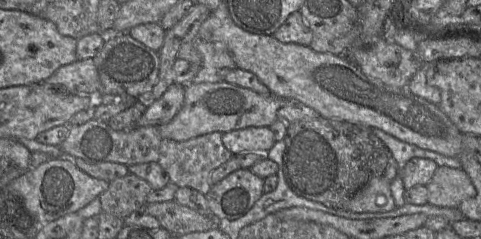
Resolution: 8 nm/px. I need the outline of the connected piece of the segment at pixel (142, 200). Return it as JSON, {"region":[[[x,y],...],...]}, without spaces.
{"region":[[[128,173],[123,177],[111,181],[108,188],[100,194],[99,199],[102,212],[124,219],[132,212],[145,207],[147,204],[146,198],[151,191],[152,187],[147,181],[132,173]]]}

